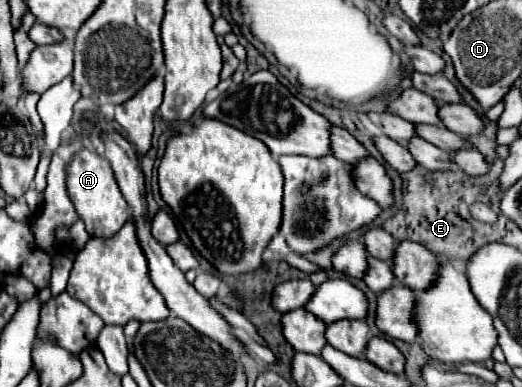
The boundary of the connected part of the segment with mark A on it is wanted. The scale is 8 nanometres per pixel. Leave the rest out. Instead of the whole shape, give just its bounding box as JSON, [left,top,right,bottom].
[67,147,131,239]

